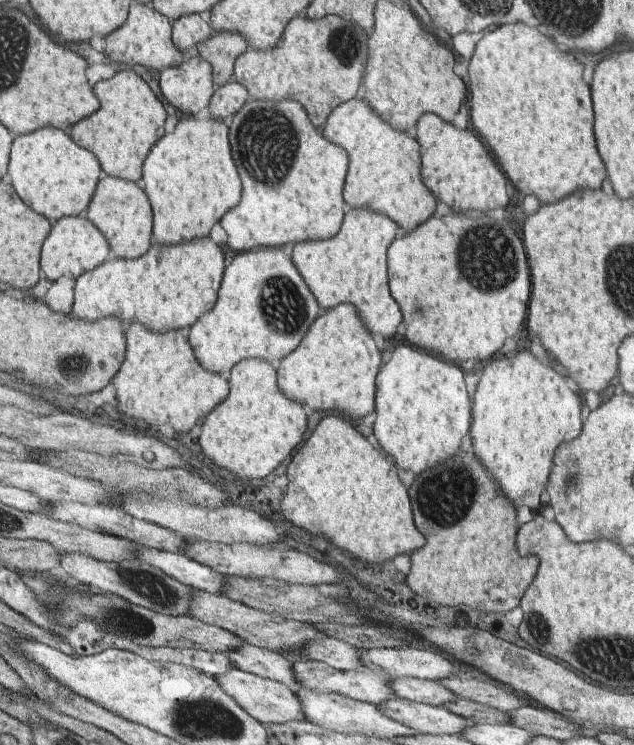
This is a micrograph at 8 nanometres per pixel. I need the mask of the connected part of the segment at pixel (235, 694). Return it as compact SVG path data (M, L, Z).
M228 669L226 673L216 675L216 678L224 688L225 693L229 694L242 710L252 715L258 722L267 722L271 724L282 724L290 721L302 720L305 718L304 708L292 688L289 688L285 683L273 681L261 676L247 673L246 671L237 669Z

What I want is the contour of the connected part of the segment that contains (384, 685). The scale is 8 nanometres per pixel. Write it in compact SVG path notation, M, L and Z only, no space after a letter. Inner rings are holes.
M303 660L293 662L293 671L297 682L300 683L302 687L309 688L313 691L338 693L346 697L352 697L354 700L364 701L365 703L372 703L374 705L389 701L396 697L389 685L392 678L371 671L370 669L360 671L339 671L322 661Z

